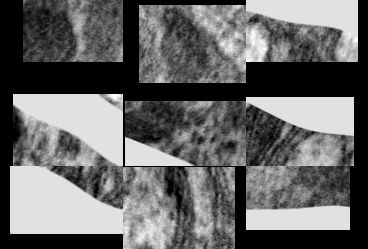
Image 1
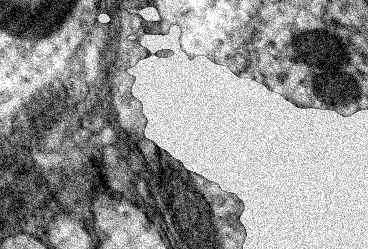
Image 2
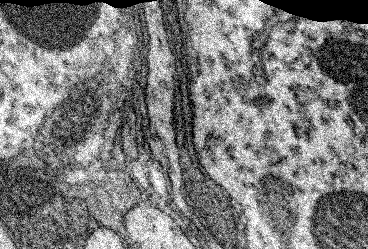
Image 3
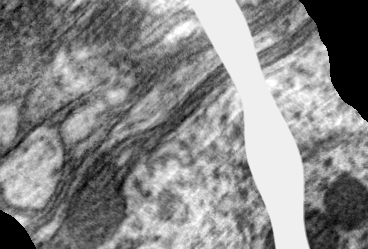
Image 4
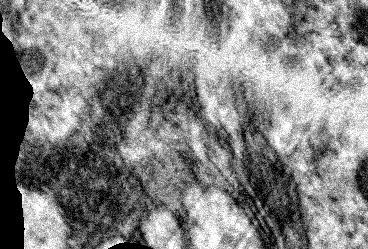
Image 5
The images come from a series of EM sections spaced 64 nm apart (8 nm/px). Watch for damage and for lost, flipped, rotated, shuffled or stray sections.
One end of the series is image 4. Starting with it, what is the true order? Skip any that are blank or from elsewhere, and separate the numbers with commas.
4, 2, 5, 3, 1

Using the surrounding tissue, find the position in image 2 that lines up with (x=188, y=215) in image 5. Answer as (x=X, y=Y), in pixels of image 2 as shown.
(x=96, y=221)

